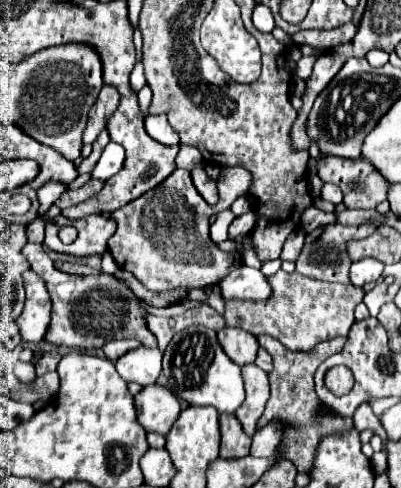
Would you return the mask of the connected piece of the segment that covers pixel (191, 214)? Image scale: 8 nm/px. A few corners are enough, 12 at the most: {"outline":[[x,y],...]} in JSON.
{"outline":[[222,166],[208,206],[190,172],[112,212],[108,250],[152,292],[218,284],[240,254],[208,220],[247,194]]}

